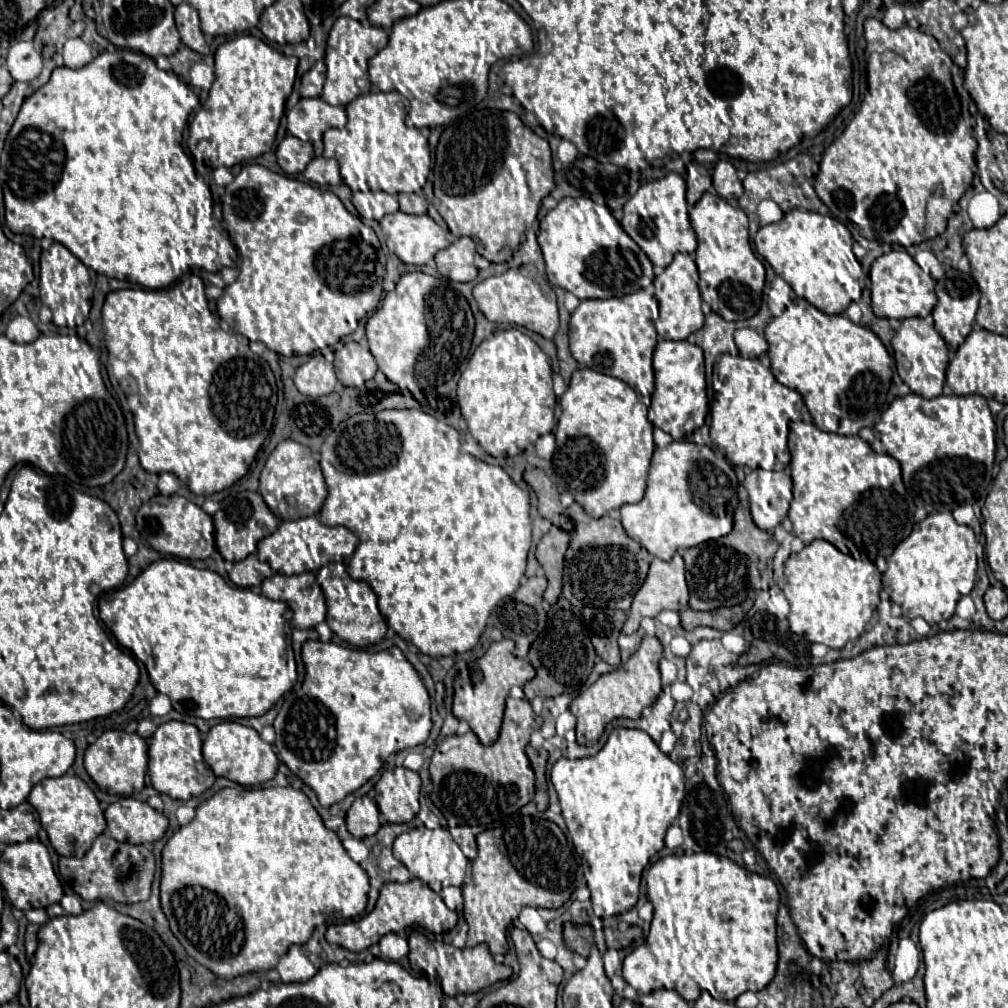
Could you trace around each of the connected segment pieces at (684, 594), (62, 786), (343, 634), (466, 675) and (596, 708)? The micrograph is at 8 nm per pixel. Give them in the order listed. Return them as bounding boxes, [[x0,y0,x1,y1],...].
[[622,553,688,635],[28,775,106,857],[316,563,388,647],[452,639,536,745],[570,635,662,745]]

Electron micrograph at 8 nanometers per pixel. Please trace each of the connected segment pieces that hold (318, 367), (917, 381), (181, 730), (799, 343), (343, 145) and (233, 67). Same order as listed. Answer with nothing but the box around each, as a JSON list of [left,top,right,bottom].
[[294,353,336,397],[892,317,948,399],[148,721,214,801],[764,299,892,435],[324,93,431,196],[188,35,298,176]]

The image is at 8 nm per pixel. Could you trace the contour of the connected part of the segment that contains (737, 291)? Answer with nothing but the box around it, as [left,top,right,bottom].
[690,193,766,321]

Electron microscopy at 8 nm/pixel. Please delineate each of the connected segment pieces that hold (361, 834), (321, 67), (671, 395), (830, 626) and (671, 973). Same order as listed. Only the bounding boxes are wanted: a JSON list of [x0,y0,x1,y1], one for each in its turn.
[[346,797,380,839],[300,61,326,97],[648,341,708,439],[780,541,882,649],[624,853,778,1001]]

